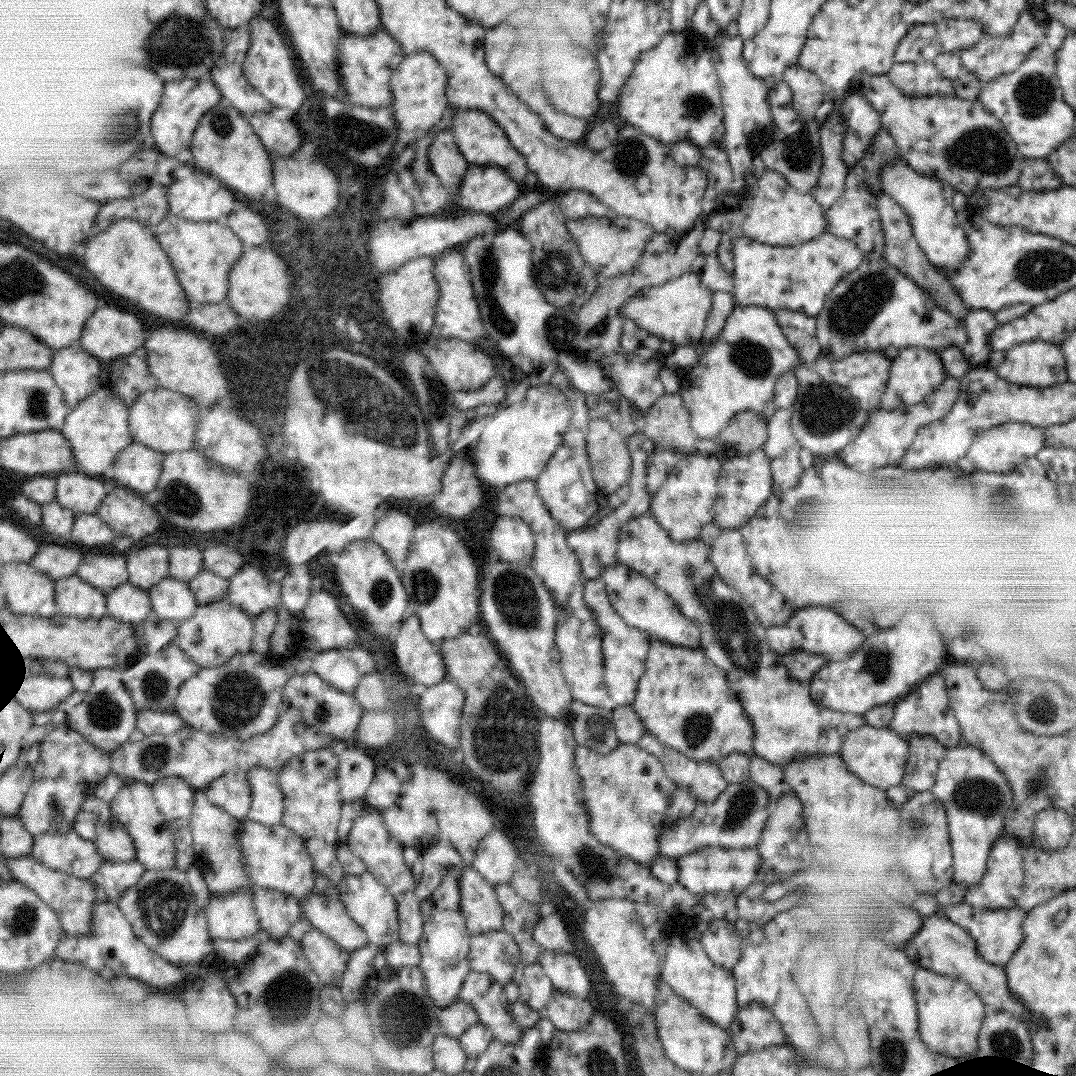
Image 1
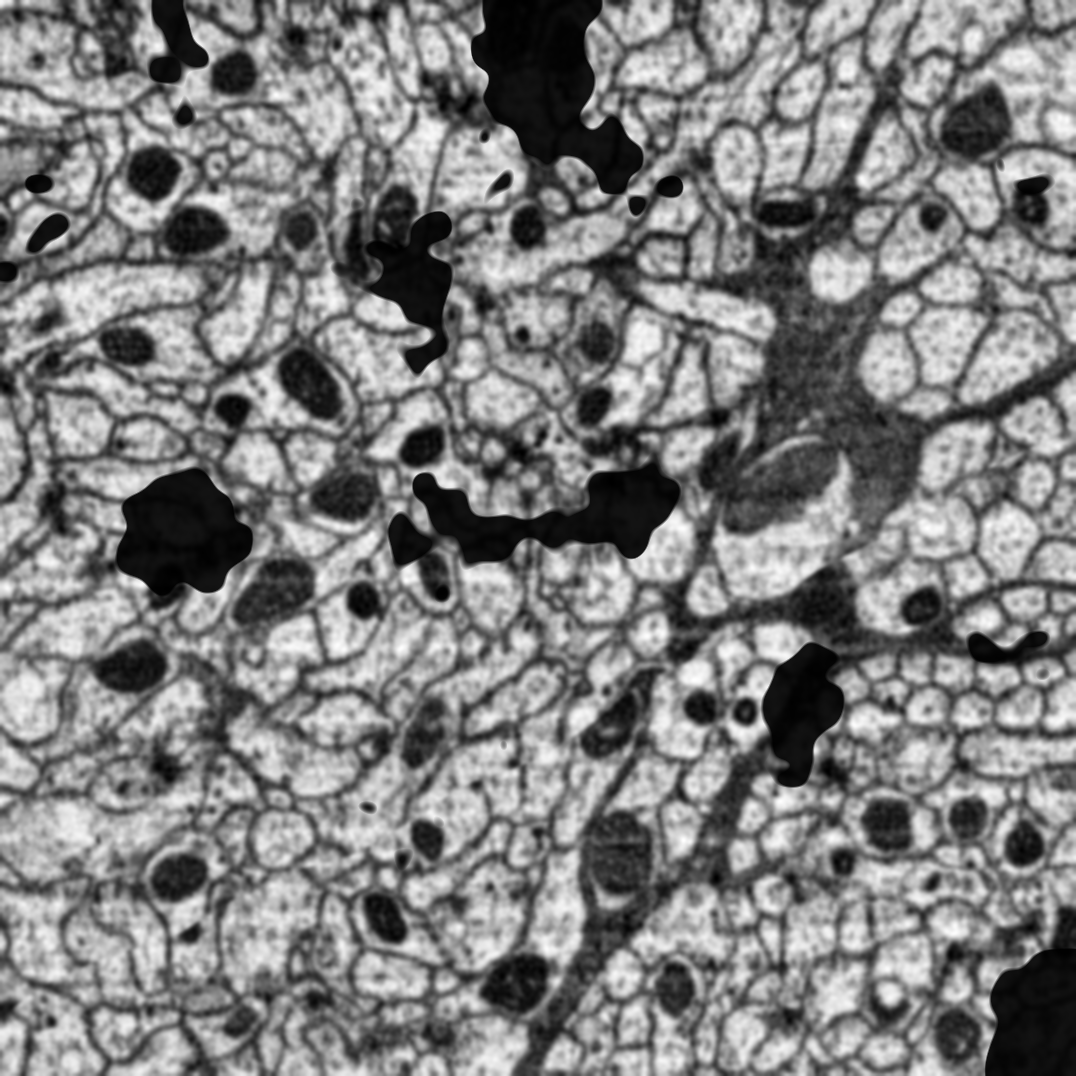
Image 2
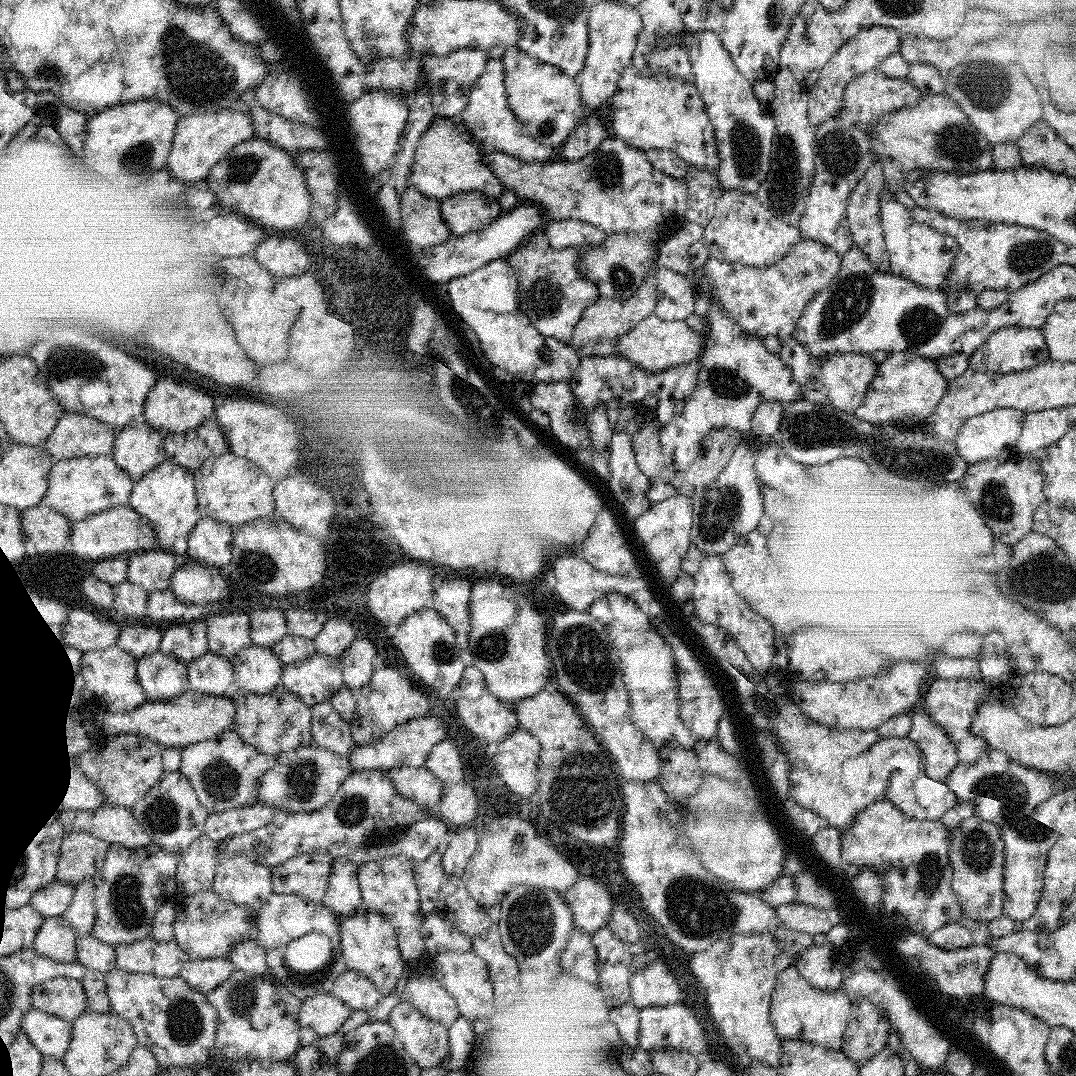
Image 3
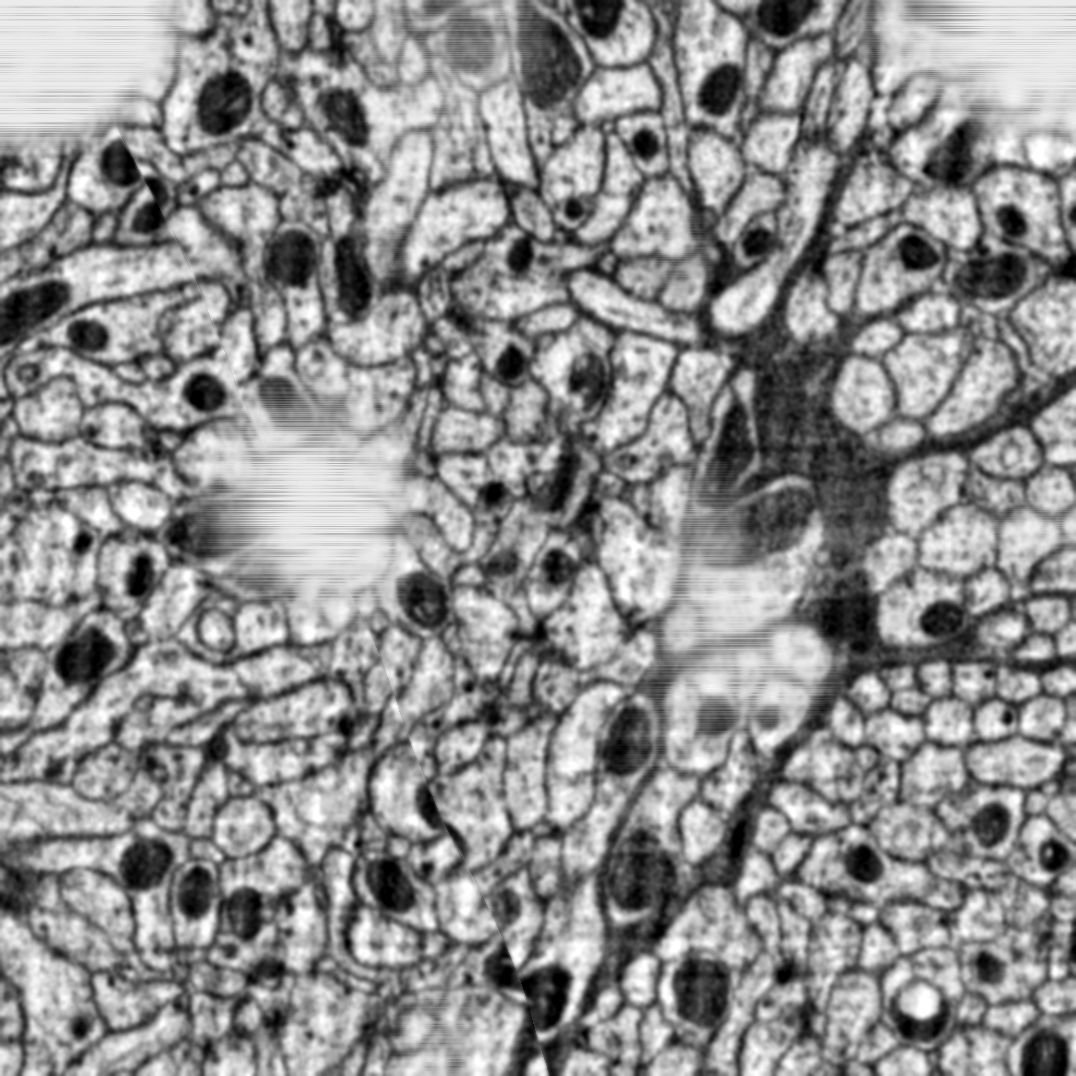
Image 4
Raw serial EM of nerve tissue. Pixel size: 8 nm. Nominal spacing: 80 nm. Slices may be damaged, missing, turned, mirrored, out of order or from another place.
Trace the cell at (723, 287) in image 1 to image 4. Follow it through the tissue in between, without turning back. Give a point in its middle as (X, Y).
(461, 381)

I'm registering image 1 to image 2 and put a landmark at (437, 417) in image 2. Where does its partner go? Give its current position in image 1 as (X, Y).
(741, 328)

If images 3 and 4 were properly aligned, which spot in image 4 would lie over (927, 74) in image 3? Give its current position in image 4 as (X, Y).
(200, 187)

